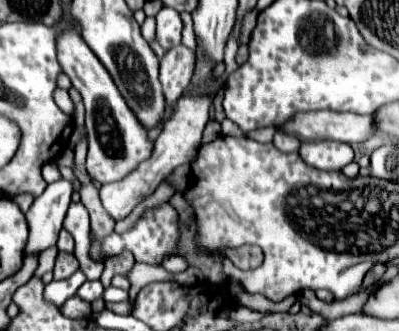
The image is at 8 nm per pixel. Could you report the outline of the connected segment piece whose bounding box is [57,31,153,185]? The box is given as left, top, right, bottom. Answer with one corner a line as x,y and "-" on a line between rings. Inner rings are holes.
67,31
59,39
57,57
61,61
63,73
69,75
73,87
81,93
85,103
85,129
87,129
87,171
95,183
105,185
117,177
129,175
141,161
147,161
153,153
153,143
149,141
147,127
131,111
119,89
115,87
109,71
101,65
97,55
87,47
77,31

